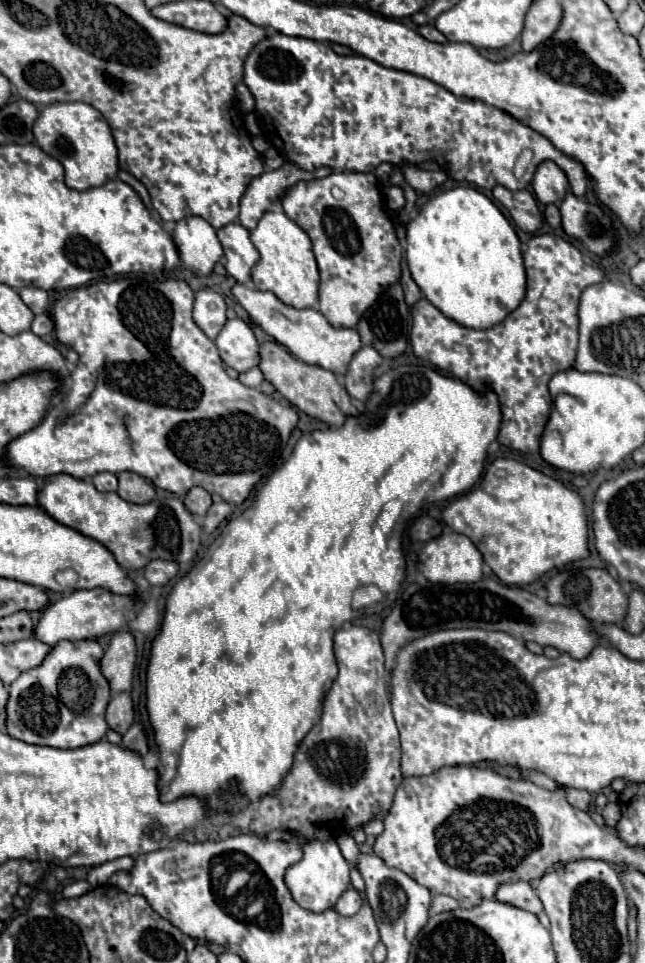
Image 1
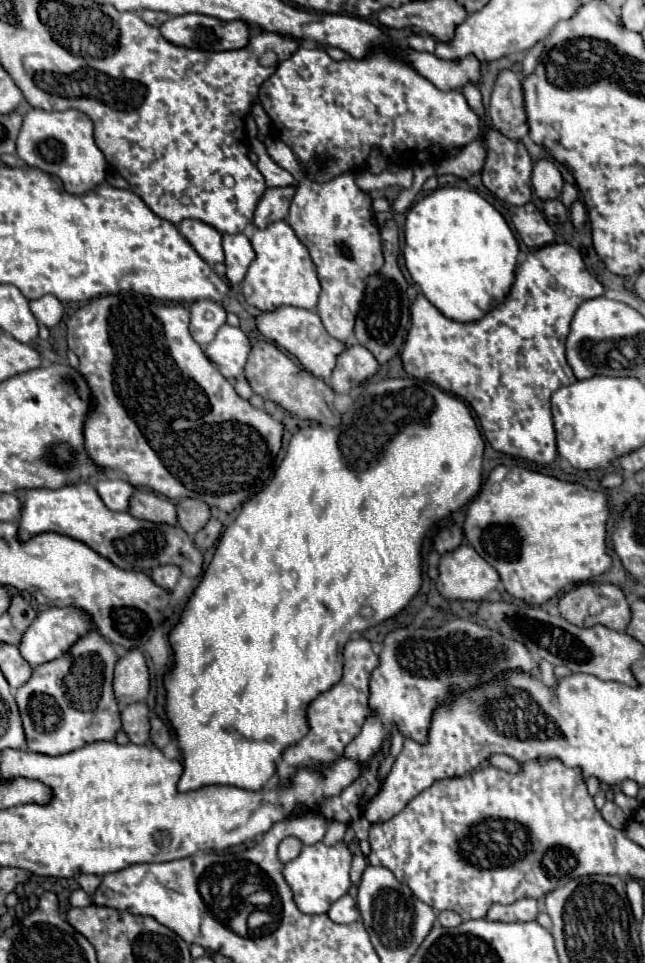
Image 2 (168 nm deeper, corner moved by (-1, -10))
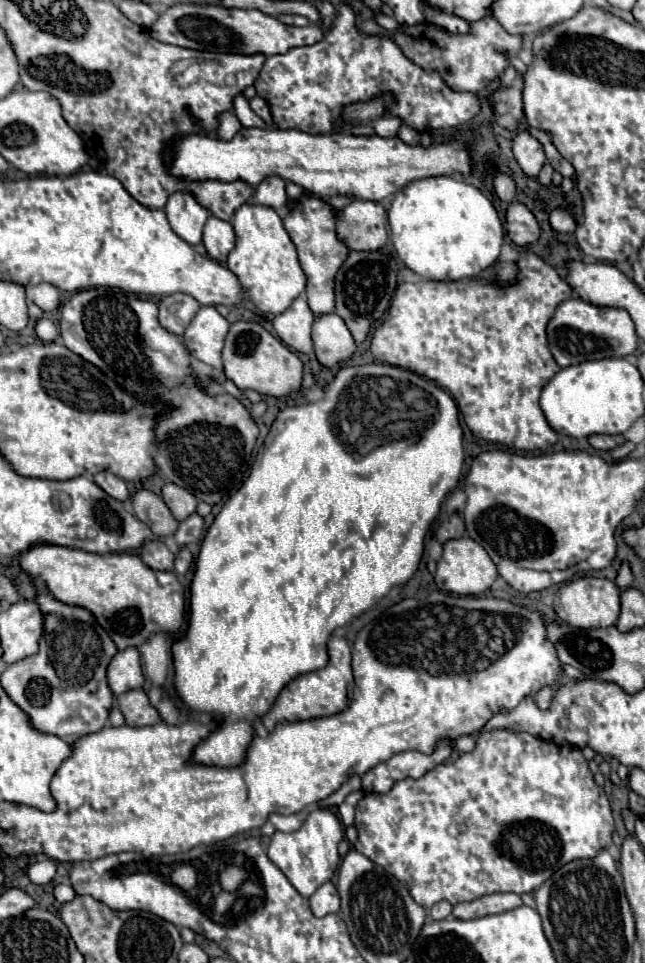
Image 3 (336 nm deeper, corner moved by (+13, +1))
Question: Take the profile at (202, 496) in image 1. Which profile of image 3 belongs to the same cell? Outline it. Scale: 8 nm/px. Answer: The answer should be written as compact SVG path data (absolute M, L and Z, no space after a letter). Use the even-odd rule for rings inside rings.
M165 483L161 493L163 493L163 501L167 503L167 507L171 509L177 521L185 521L191 513L195 513L197 499L183 487L177 487L175 483Z

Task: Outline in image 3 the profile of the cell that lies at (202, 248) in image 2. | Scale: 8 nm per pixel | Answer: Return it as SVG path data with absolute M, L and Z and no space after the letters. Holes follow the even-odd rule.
M175 191L165 205L167 219L173 231L191 245L201 243L203 227L209 217L209 211L197 203L191 191Z

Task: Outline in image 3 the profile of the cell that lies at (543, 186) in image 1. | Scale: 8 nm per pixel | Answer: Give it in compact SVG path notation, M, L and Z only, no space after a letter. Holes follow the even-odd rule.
M523 129L523 131L519 131L515 135L515 139L513 139L513 155L515 155L519 167L531 177L537 177L543 163L545 163L543 145L531 135L529 129Z

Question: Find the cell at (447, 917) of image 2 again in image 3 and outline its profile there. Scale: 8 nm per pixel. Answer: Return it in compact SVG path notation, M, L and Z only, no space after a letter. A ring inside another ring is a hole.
M439 901L439 903L435 903L433 907L431 907L431 919L435 919L435 921L441 921L441 919L447 919L447 917L451 917L451 909L453 909L453 905L449 903L449 901Z

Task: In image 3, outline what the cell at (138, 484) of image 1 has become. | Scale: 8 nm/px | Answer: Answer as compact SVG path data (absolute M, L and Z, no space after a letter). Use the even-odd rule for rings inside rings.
M137 491L131 501L131 509L159 539L173 535L179 527L179 521L173 517L165 501L153 491Z

